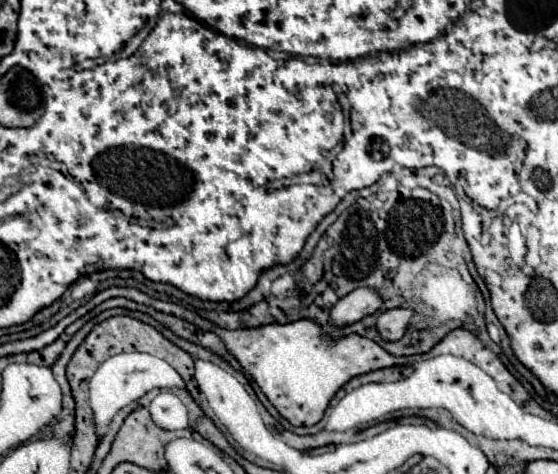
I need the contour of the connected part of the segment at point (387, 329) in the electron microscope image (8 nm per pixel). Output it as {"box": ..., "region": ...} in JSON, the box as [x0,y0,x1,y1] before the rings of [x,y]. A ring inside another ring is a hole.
{"box":[376,309,414,341],"region":[[[388,309],[388,311],[380,313],[378,323],[376,323],[376,329],[378,329],[380,337],[384,341],[402,339],[412,315],[414,315],[414,311],[410,311],[410,309]]]}

